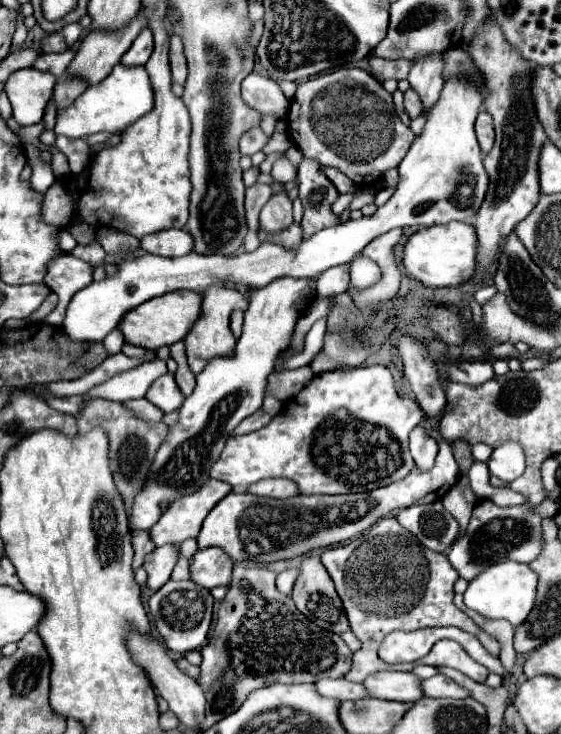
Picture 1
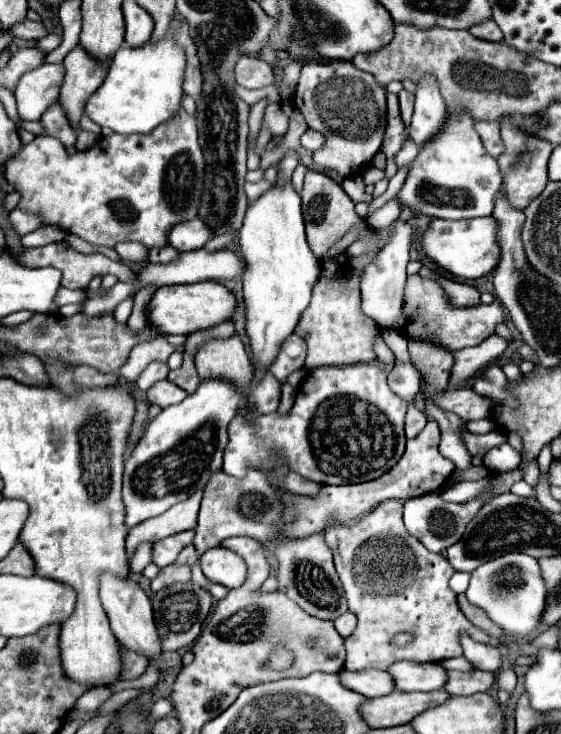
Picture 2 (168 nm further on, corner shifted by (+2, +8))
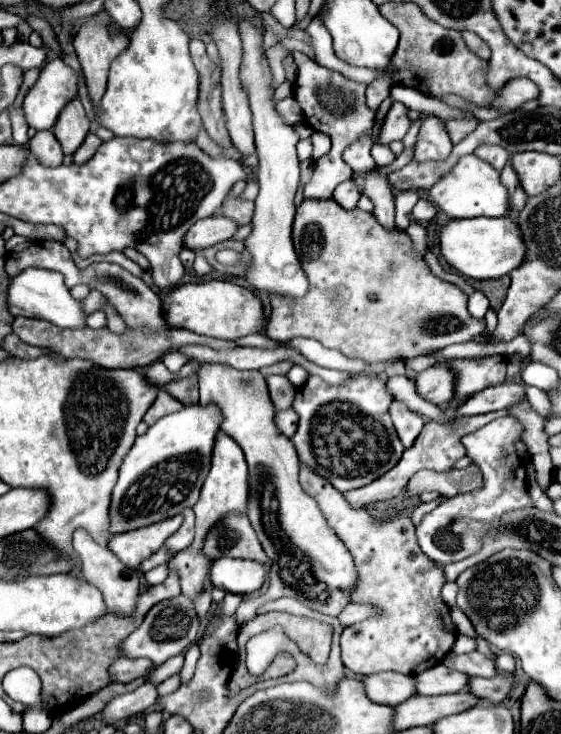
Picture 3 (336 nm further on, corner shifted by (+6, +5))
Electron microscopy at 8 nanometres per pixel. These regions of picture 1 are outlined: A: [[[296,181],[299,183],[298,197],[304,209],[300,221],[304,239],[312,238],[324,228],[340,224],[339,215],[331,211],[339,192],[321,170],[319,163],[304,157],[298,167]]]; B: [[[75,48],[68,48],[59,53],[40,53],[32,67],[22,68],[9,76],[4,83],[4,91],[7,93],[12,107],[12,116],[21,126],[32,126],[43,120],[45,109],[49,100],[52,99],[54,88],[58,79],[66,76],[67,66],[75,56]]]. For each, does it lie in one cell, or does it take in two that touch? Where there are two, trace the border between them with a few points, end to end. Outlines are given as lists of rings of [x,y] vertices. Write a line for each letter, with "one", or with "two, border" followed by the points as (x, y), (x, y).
A: one
B: two, border (31, 67), (52, 73), (58, 78)

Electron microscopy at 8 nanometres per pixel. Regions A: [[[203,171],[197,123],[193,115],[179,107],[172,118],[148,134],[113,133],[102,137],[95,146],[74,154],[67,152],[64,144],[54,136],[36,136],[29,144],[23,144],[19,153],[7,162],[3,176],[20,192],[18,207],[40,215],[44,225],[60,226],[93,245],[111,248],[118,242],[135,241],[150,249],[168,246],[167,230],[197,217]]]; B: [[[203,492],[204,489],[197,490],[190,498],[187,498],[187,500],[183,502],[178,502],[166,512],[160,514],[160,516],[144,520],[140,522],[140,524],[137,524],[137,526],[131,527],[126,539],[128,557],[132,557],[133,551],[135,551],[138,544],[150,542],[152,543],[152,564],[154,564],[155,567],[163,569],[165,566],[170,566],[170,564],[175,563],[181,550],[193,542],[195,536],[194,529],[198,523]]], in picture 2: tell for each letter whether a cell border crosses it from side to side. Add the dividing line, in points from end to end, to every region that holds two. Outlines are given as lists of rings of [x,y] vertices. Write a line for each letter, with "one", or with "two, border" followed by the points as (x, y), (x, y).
A: one
B: two, border (193, 529), (162, 537), (152, 543)

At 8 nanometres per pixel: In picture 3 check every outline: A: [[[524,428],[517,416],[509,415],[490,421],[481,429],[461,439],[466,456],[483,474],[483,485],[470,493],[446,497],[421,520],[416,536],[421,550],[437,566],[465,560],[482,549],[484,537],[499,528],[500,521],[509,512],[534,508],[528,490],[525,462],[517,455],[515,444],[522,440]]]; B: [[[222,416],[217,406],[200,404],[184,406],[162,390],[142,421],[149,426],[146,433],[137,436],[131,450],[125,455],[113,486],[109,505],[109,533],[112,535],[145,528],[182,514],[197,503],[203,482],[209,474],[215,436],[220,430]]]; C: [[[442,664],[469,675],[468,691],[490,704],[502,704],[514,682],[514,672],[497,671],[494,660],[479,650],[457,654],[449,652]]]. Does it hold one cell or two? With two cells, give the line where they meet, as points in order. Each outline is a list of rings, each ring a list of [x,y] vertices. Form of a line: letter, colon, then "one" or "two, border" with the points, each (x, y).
A: one
B: two, border (183, 405), (179, 410), (161, 416), (149, 426)
C: two, border (497, 671), (492, 677), (477, 675), (470, 678)

